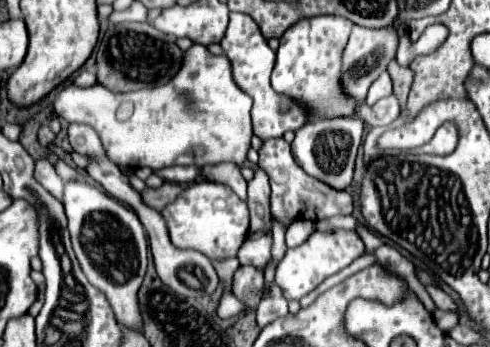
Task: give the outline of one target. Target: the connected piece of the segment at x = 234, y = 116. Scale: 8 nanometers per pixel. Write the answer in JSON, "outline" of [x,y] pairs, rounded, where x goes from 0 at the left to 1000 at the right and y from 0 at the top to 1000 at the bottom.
{"outline":[[[392,130],[376,153],[376,182],[363,216],[339,245],[286,256],[265,268],[229,268],[204,239],[188,251],[159,251],[151,239],[131,245],[110,285],[110,326],[131,337],[139,354],[176,354],[204,389],[220,452],[237,476],[257,476],[269,487],[306,481],[322,493],[347,476],[445,476],[457,464],[494,476],[510,429],[514,349],[510,349],[514,285],[486,245],[478,245],[473,193],[465,164],[433,159],[416,130]]]}

